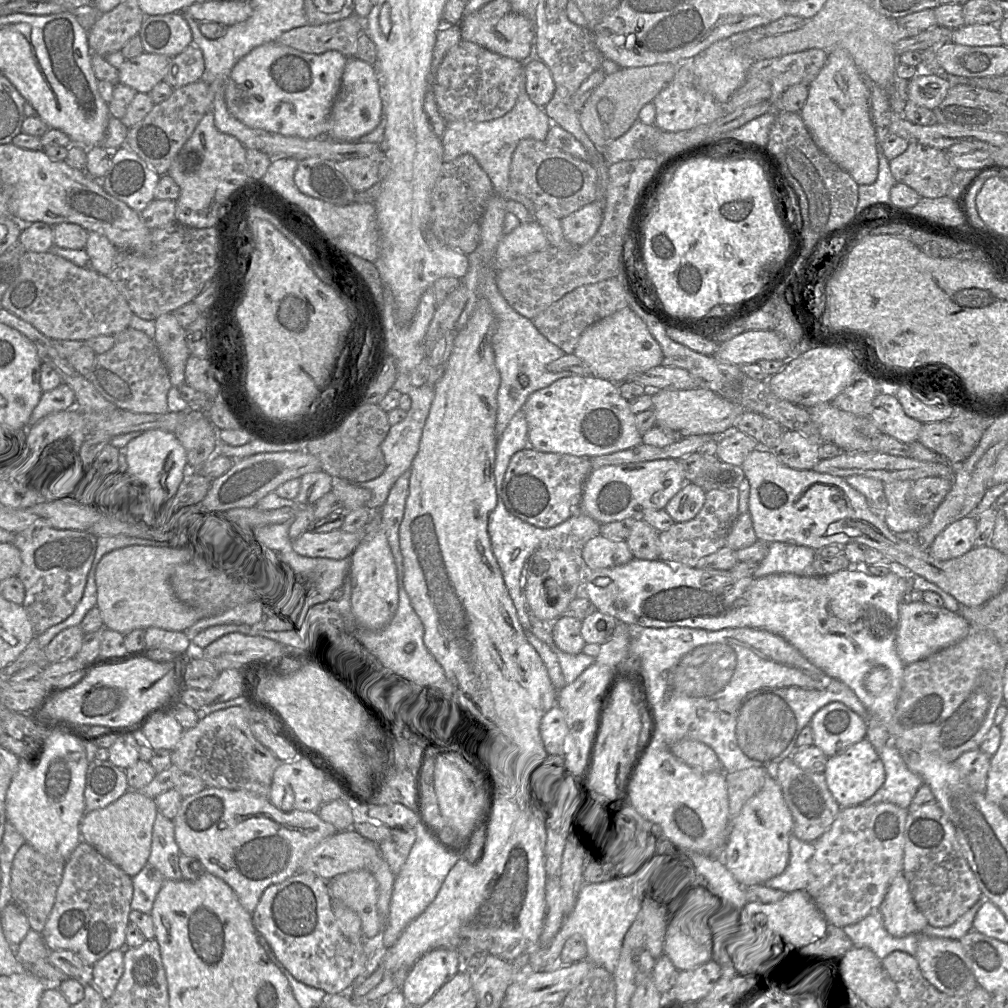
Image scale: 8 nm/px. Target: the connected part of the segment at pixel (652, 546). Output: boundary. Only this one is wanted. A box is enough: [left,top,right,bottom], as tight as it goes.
[626,519,659,560]

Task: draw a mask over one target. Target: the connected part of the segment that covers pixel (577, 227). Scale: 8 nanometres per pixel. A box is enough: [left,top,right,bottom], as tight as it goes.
[561,200,602,245]

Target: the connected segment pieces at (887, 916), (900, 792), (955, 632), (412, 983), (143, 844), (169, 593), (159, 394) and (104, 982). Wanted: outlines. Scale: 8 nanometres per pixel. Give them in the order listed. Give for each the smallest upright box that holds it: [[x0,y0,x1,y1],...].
[[878,873,928,937],[861,743,924,809],[896,600,969,665],[402,950,463,1006],[80,790,158,876],[95,544,202,635],[86,326,172,413],[91,949,124,1000]]

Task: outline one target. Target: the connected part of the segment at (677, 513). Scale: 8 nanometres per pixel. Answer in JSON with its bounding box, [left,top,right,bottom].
[664,482,706,522]

